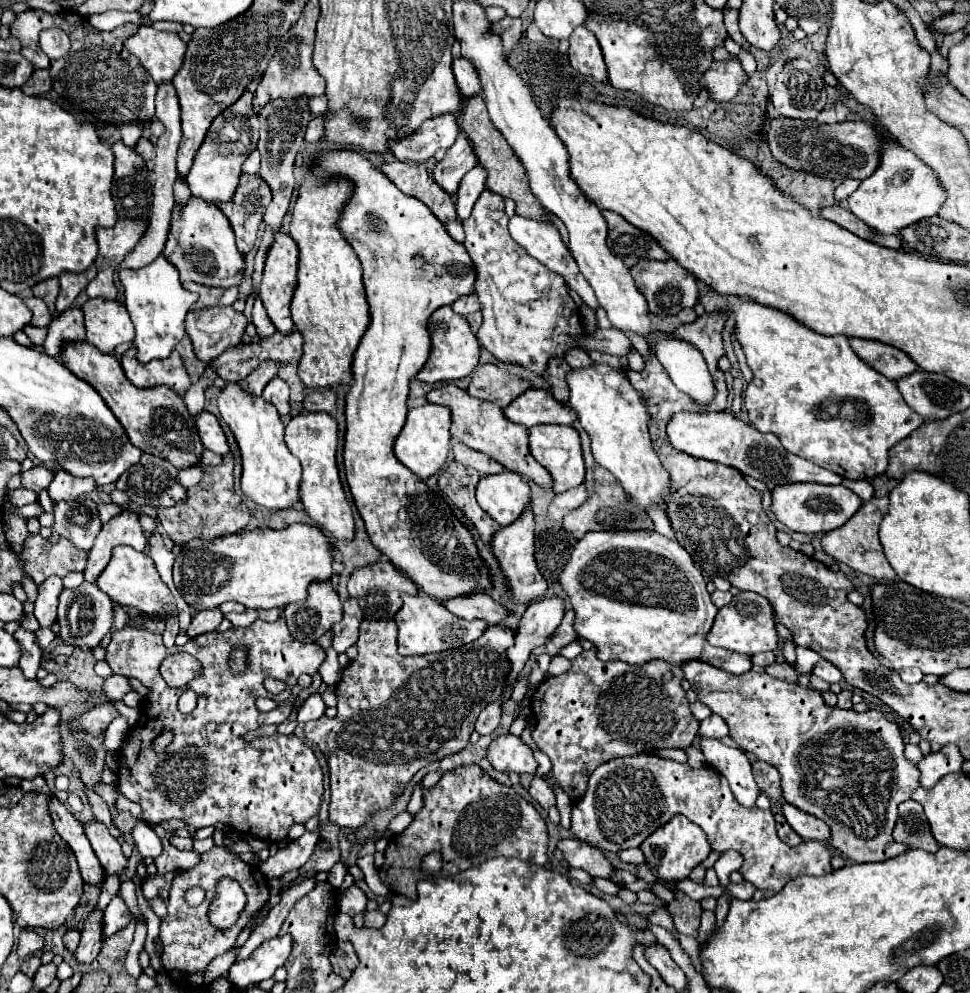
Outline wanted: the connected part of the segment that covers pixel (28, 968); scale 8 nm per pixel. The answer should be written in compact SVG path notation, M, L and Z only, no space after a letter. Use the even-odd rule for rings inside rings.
M31 955L31 957L27 957L27 959L23 961L23 965L21 965L21 971L23 971L25 975L29 975L29 977L33 977L33 975L37 973L37 969L39 969L39 965L41 965L41 959L39 959L37 955Z

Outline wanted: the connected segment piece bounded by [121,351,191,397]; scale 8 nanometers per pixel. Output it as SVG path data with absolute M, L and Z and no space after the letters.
M173 351L167 359L155 359L155 361L149 361L147 365L137 363L137 361L129 363L129 361L125 361L125 357L121 357L121 361L123 361L121 365L125 369L127 379L137 387L167 385L181 397L191 387L191 379L189 379L177 351Z

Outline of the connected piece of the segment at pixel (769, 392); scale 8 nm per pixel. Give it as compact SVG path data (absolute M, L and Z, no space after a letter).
M743 301L737 307L735 329L747 355L747 365L753 371L753 379L745 391L749 421L761 433L775 433L789 453L839 475L843 469L843 477L847 479L873 479L885 471L889 447L923 425L921 415L901 399L897 385L861 361L845 335L819 335L789 315L751 301Z

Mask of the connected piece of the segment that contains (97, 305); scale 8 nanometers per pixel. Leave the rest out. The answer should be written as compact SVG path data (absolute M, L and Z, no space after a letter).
M89 299L83 305L87 341L101 353L113 353L117 345L133 339L133 321L125 305L107 299Z

